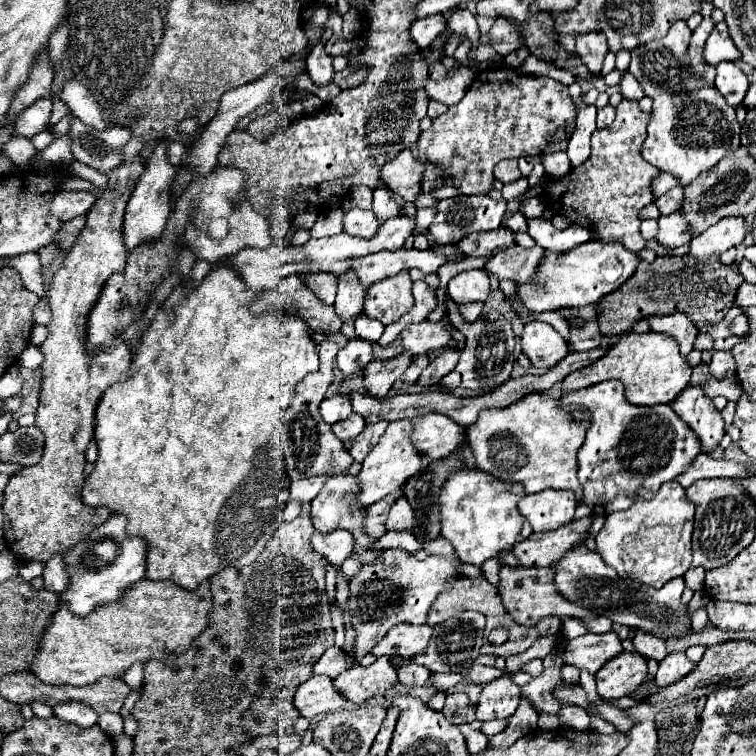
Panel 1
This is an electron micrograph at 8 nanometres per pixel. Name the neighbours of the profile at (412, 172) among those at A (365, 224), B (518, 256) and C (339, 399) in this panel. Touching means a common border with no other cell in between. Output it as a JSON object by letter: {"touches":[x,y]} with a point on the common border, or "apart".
{"A":"apart","B":"apart","C":"apart"}

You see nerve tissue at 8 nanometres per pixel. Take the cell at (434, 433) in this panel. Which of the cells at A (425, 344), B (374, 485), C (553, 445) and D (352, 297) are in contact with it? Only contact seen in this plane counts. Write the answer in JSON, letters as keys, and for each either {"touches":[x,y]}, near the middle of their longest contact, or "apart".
{"A":"apart","B":{"touches":[411,439]},"C":{"touches":[466,435]},"D":"apart"}

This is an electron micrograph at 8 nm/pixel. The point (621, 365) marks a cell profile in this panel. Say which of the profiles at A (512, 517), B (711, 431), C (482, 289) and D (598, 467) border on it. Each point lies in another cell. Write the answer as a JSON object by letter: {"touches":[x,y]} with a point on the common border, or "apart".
{"A":"apart","B":{"touches":[679,393]},"C":"apart","D":{"touches":[624,391]}}

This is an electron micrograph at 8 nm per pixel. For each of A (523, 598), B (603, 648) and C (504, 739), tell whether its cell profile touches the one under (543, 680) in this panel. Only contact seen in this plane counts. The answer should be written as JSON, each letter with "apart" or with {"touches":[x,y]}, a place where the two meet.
{"A":"apart","B":{"touches":[560,656]},"C":{"touches":[530,704]}}

